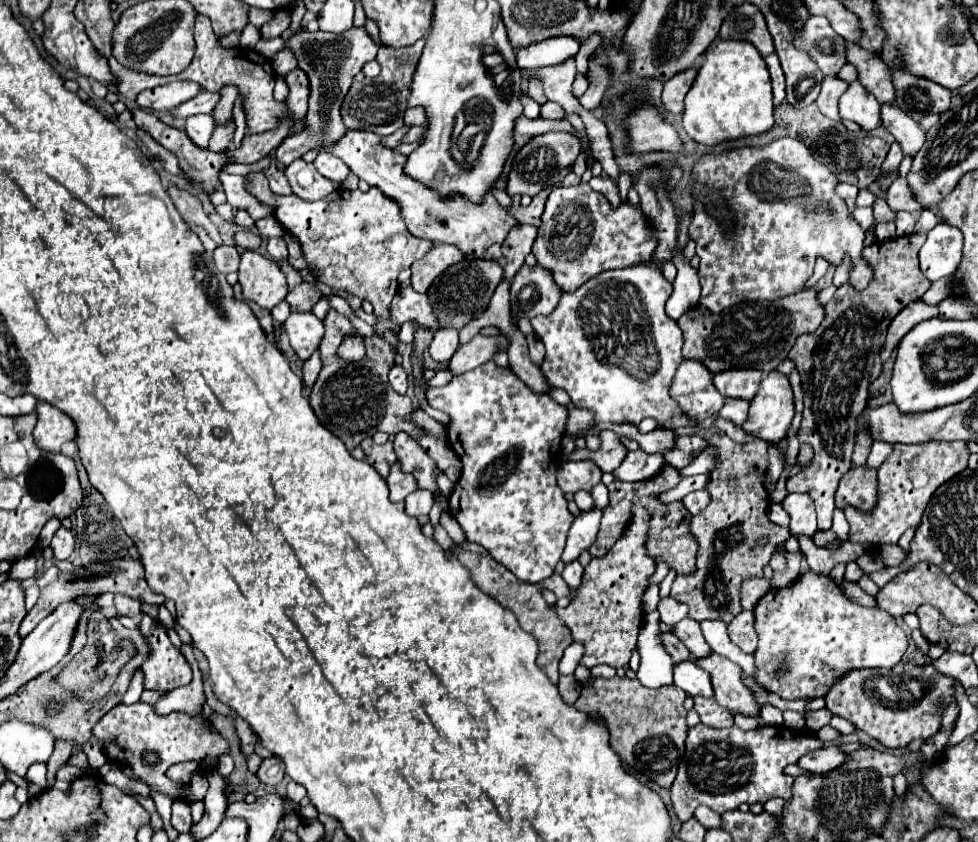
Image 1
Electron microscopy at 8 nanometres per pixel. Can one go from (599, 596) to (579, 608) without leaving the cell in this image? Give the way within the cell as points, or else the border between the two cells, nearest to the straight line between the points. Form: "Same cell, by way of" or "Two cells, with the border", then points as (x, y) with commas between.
Same cell, by way of (591, 604)

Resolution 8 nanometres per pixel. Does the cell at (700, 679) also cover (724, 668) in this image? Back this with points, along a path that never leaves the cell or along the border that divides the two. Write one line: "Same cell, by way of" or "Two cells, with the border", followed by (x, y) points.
Two cells, with the border (693, 660), (699, 666), (702, 666), (711, 675), (712, 685), (714, 688), (714, 699)

